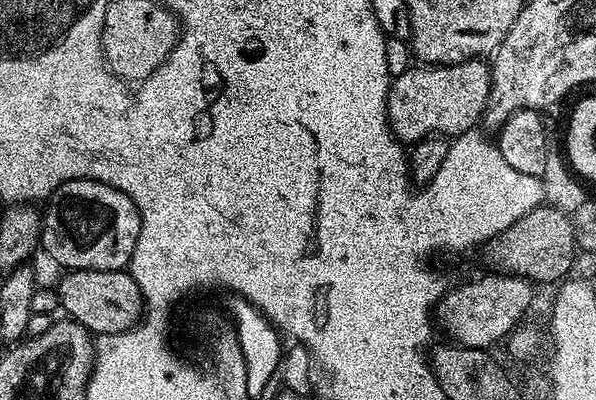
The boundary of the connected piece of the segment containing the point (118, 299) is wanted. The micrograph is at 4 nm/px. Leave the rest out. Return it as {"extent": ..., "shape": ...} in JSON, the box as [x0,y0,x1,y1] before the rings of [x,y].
{"extent":[55,269,145,336],"shape":[[[128,269],[124,270],[70,270],[68,272],[62,273],[61,283],[55,286],[57,292],[57,300],[62,311],[66,310],[68,317],[72,321],[78,322],[79,325],[87,327],[89,333],[94,336],[100,336],[103,334],[114,334],[115,332],[123,332],[124,330],[129,330],[132,326],[136,326],[138,322],[141,321],[143,313],[145,310],[145,298],[139,292],[139,284],[135,284],[135,280],[131,277]]]}

